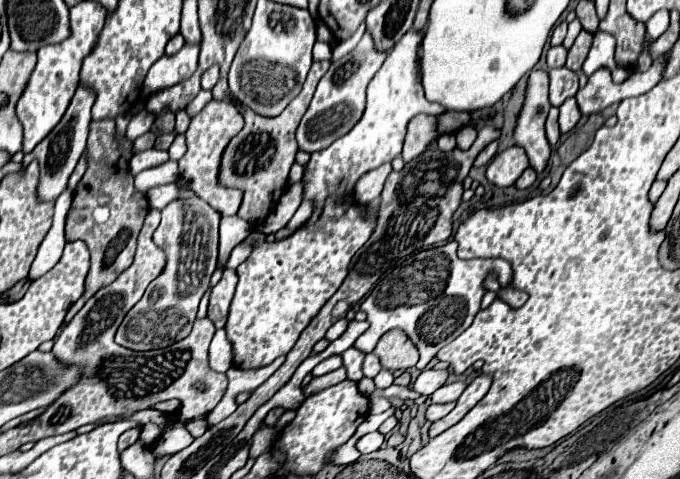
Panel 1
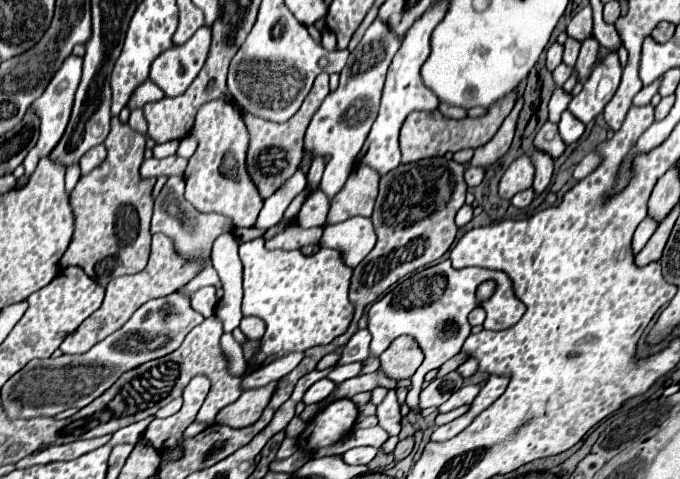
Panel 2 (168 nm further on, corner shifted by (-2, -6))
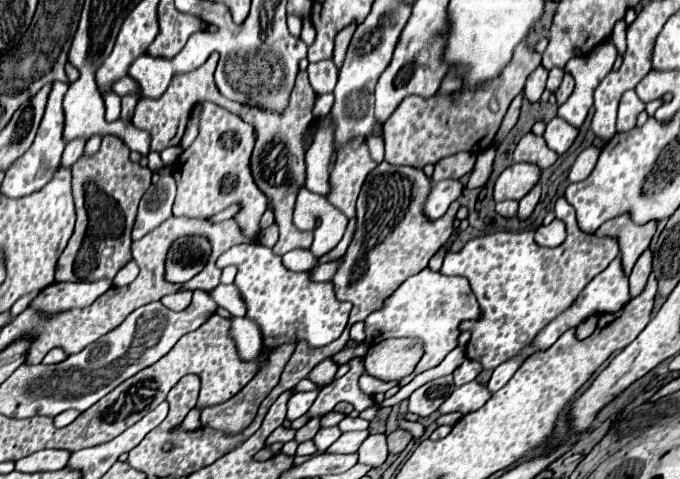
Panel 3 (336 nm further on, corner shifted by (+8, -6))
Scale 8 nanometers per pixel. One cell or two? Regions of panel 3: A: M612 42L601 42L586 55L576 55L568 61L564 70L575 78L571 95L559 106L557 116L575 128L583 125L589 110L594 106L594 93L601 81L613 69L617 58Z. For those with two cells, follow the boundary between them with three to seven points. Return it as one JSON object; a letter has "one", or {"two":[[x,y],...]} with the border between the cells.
{"A":"one"}

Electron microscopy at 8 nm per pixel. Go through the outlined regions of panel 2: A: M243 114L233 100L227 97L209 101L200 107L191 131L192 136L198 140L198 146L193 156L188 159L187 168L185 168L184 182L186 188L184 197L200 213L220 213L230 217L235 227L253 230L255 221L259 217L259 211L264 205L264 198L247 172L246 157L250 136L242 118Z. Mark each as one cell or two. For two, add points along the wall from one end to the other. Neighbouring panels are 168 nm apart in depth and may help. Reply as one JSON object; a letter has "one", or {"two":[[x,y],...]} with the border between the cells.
{"A":"one"}

